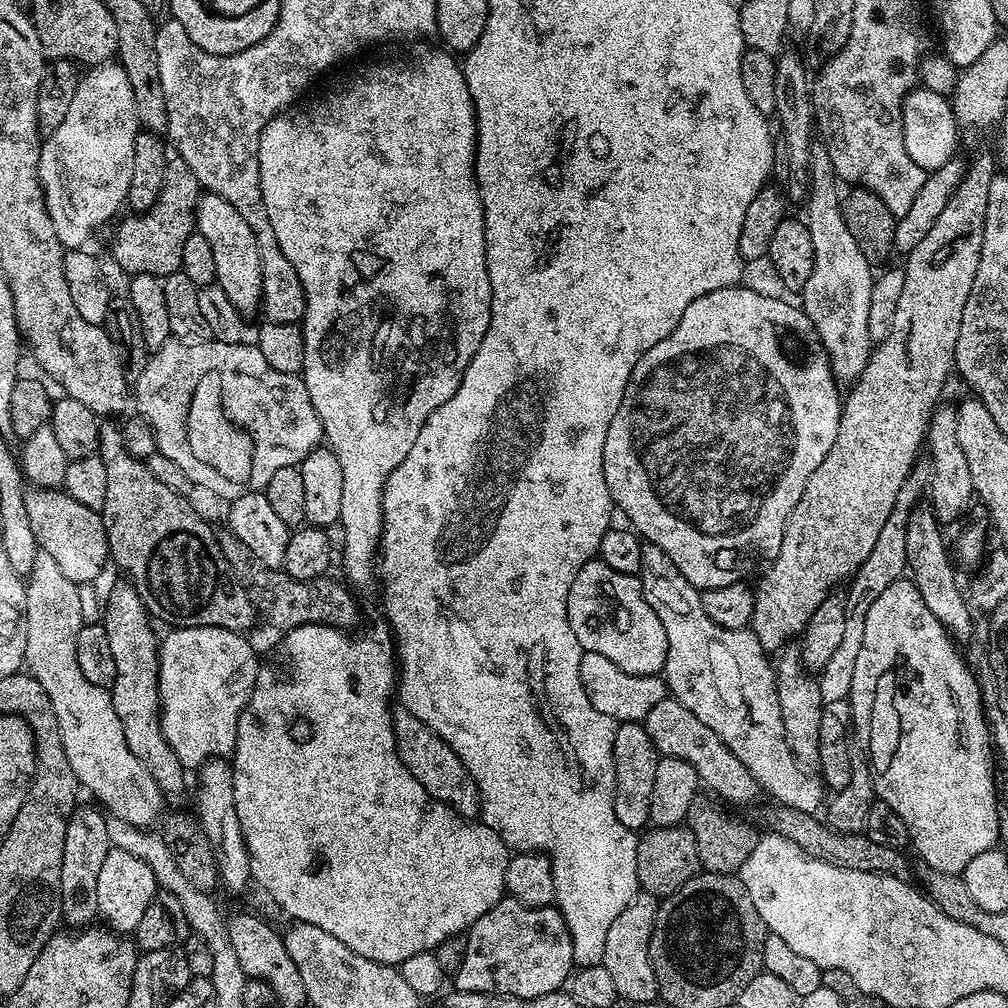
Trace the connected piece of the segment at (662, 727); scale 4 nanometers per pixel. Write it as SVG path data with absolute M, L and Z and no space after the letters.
M665 698L662 702L658 702L658 706L654 706L654 710L650 710L650 714L646 714L642 723L660 756L685 760L690 766L694 766L701 785L705 789L709 788L707 789L709 793L717 792L712 794L721 801L748 804L756 795L761 795L762 789L756 783L754 774L750 774L750 770L746 770L746 766L742 766L742 762L734 758L734 754L722 742L722 738L718 738L718 734L714 734L714 730L710 730L706 722L694 718L694 714L690 714L690 710L682 706L682 702Z

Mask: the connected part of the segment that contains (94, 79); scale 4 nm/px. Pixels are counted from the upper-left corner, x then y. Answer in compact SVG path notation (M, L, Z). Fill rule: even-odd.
M109 62L93 65L85 72L88 73L85 76L83 73L76 81L74 99L70 102L70 110L66 110L66 119L62 122L62 126L58 126L58 130L47 133L46 139L40 146L40 185L44 191L46 210L50 214L50 222L54 222L54 234L58 234L61 244L68 250L84 248L87 245L87 240L95 234L96 228L102 227L119 210L120 206L122 208L127 201L131 175L134 174L134 142L140 133L140 127L137 122L137 107L134 106L133 100L133 87L130 86L124 67L118 62Z

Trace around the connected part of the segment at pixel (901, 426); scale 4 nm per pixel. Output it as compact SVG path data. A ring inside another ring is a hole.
M980 152L972 161L969 159L964 170L964 177L958 182L958 188L954 190L954 194L950 194L950 202L946 202L946 207L942 210L942 214L938 214L934 226L930 226L926 238L922 238L922 242L918 242L918 246L914 246L914 250L907 253L905 260L908 261L903 261L904 281L902 282L902 294L898 297L898 310L894 310L894 326L890 326L890 334L886 334L886 338L873 347L872 356L866 362L862 374L856 379L855 384L847 389L848 394L846 392L843 397L840 409L838 438L834 438L834 446L830 446L826 458L822 458L822 466L818 466L818 470L814 470L814 474L810 474L810 482L806 482L806 490L802 490L802 498L798 498L798 506L794 506L794 510L786 522L786 530L782 534L782 546L778 550L778 558L774 558L774 562L769 564L763 575L759 577L759 580L761 579L760 585L755 585L756 597L754 598L754 614L752 615L750 631L755 634L760 645L769 654L785 647L791 641L788 640L791 636L792 639L799 637L810 618L810 614L814 614L814 610L818 610L818 605L825 598L833 595L835 588L832 587L835 584L842 583L841 585L843 585L845 582L851 581L856 571L862 566L862 562L866 562L870 550L874 550L874 541L877 540L882 526L886 526L886 518L890 518L890 510L894 510L898 490L902 490L909 472L913 471L915 464L912 463L915 462L916 455L922 452L925 447L928 423L932 420L934 409L941 403L940 395L944 392L944 383L947 382L948 375L953 375L954 372L956 343L958 342L958 330L962 322L962 310L966 306L966 298L970 298L970 286L974 286L974 274L978 274L978 262L982 254L982 234L986 222L987 195L990 194L990 182L997 175L998 160L993 153L991 156L988 152Z

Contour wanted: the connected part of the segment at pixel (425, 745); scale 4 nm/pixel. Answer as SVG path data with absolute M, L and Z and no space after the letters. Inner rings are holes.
M403 706L393 707L392 725L398 758L404 763L406 770L410 770L410 774L418 778L418 782L422 782L424 789L435 800L452 808L458 815L465 818L479 817L480 791L474 778L470 778L466 766L462 766L458 754L454 754L454 750L450 750L450 746L442 742L438 734L431 732L426 722L418 722L418 718L414 718L414 714L410 714L410 710Z

